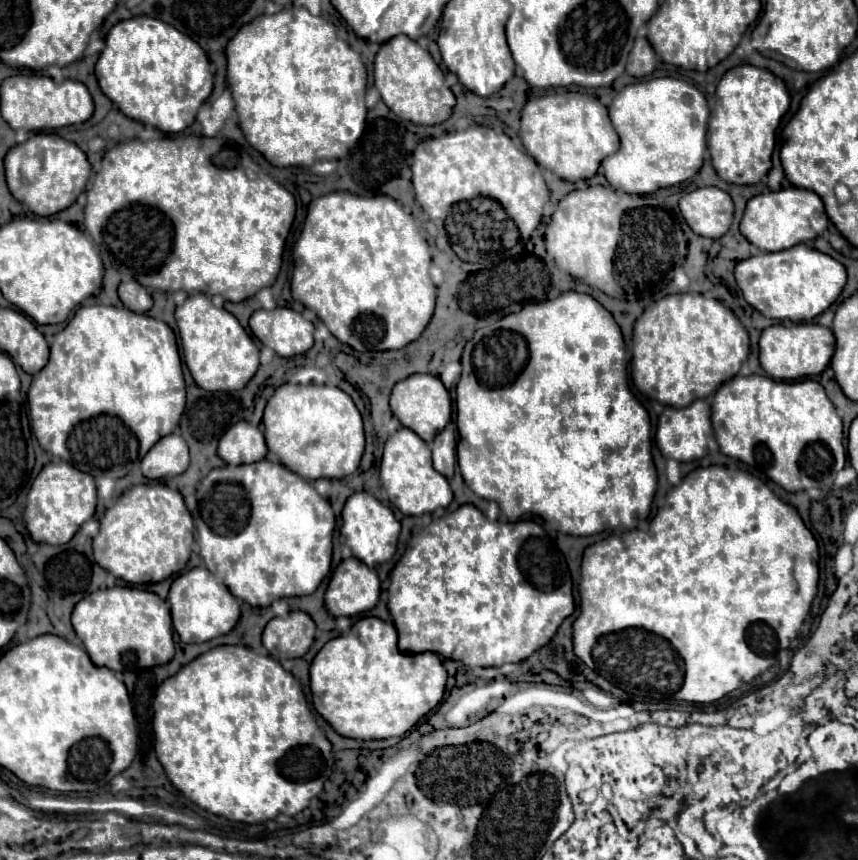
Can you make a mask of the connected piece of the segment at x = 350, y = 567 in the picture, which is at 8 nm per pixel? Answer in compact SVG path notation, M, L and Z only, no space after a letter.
M344 559L324 593L326 609L332 617L354 617L374 609L381 593L381 584L375 569L364 565L360 559Z

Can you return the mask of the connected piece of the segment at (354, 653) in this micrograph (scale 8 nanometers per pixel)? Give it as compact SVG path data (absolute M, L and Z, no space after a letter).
M378 617L358 619L348 635L330 639L310 665L310 689L316 711L332 725L336 733L350 739L388 739L400 737L412 729L428 711L432 711L446 689L446 669L436 653L402 655L396 647L396 629Z

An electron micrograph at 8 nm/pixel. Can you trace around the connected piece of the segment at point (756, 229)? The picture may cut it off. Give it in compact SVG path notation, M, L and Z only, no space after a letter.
M788 187L752 197L746 205L740 223L740 233L760 251L776 253L780 249L790 249L792 245L816 239L826 231L826 227L828 227L828 215L824 211L824 203L820 201L820 197L808 189Z

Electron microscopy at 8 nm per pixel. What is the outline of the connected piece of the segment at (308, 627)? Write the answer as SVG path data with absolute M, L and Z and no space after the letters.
M292 611L288 617L274 617L268 621L262 643L276 659L302 657L314 641L316 625L304 611Z

